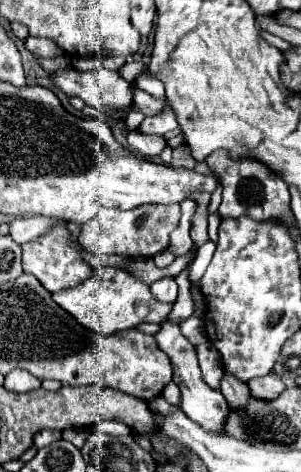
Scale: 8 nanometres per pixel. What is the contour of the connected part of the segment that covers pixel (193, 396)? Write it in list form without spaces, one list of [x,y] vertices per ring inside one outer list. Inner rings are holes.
[[[168,321],[162,323],[162,329],[160,329],[160,333],[156,335],[156,341],[158,341],[158,347],[162,347],[162,351],[164,351],[164,353],[170,357],[170,361],[172,361],[174,383],[176,383],[176,385],[180,387],[180,391],[182,391],[180,409],[188,415],[188,419],[192,419],[194,423],[198,423],[198,425],[204,427],[206,431],[222,433],[222,423],[226,421],[226,415],[228,415],[228,403],[226,403],[224,395],[222,395],[218,389],[212,389],[212,387],[208,387],[208,385],[202,381],[200,367],[198,367],[198,361],[196,361],[196,349],[194,349],[194,345],[180,333],[180,327],[178,327],[178,325],[168,323]]]

